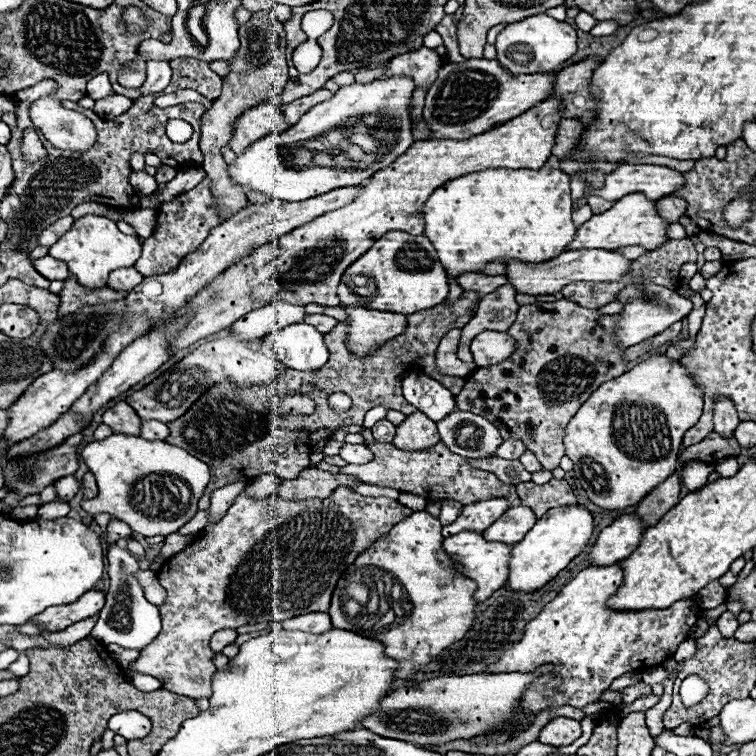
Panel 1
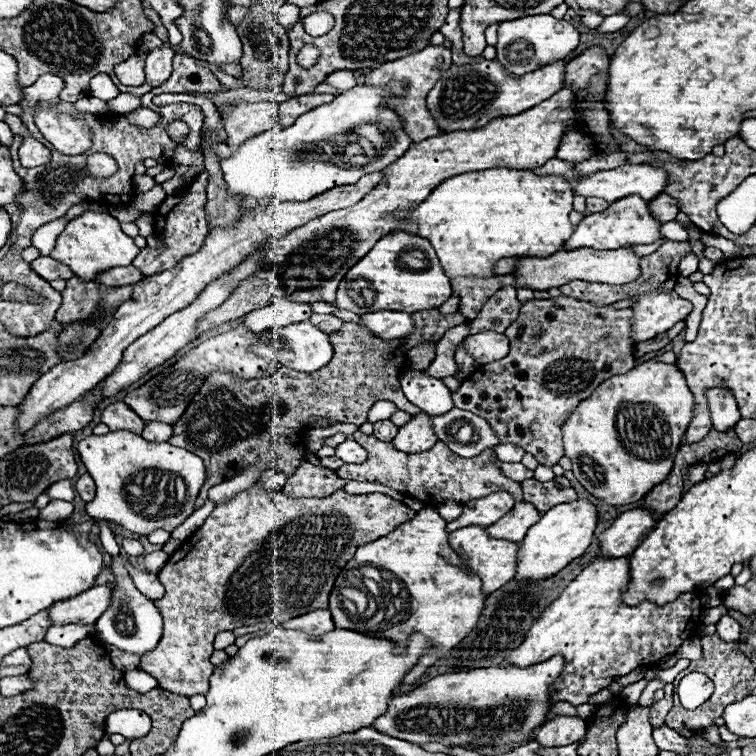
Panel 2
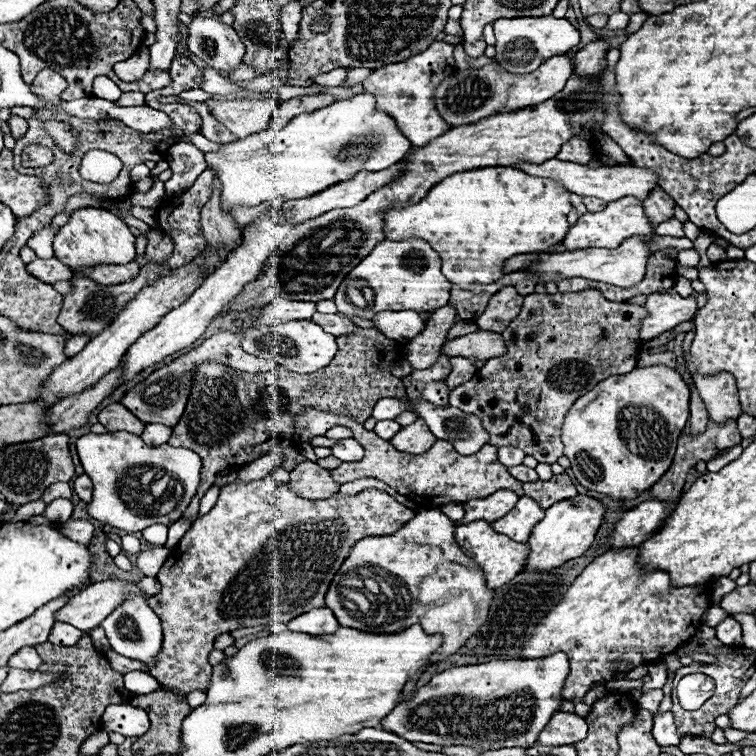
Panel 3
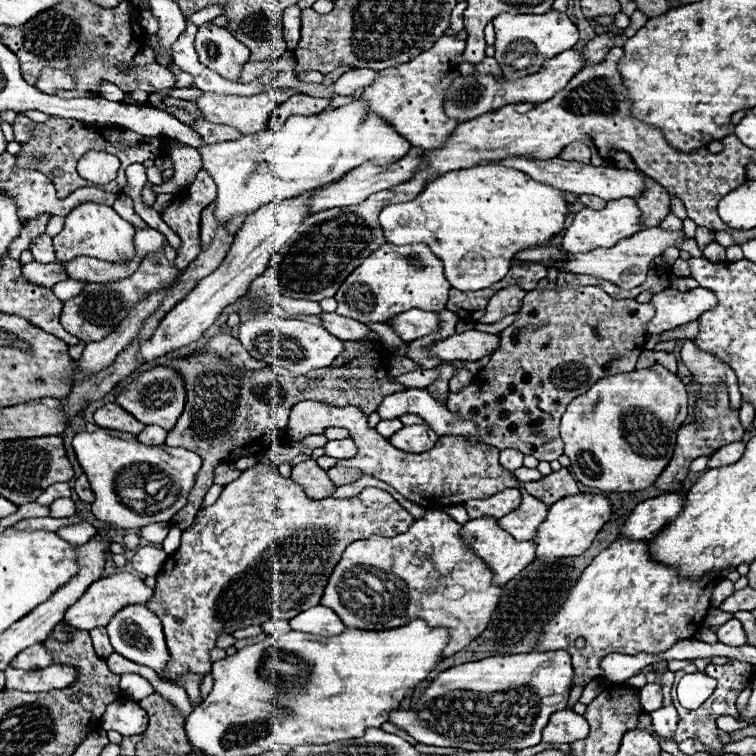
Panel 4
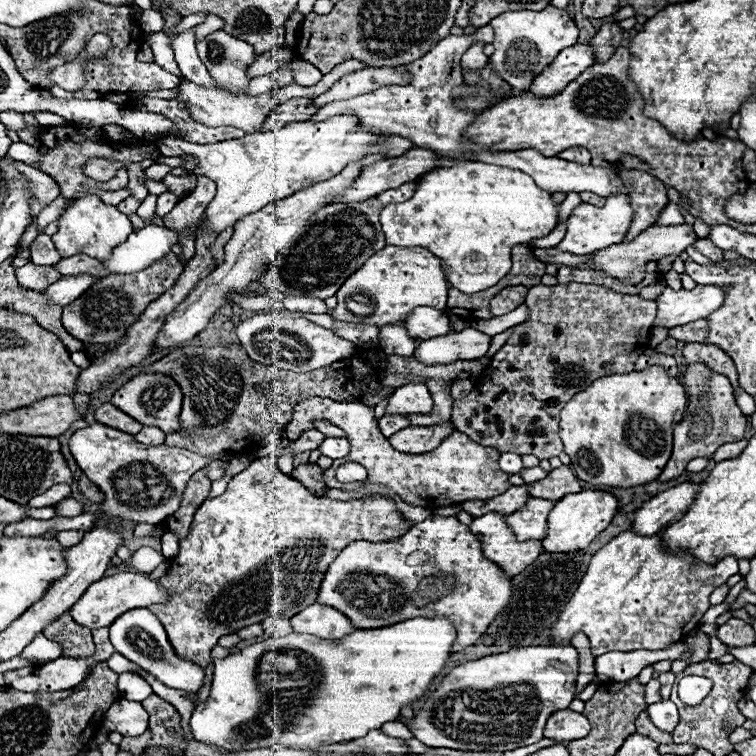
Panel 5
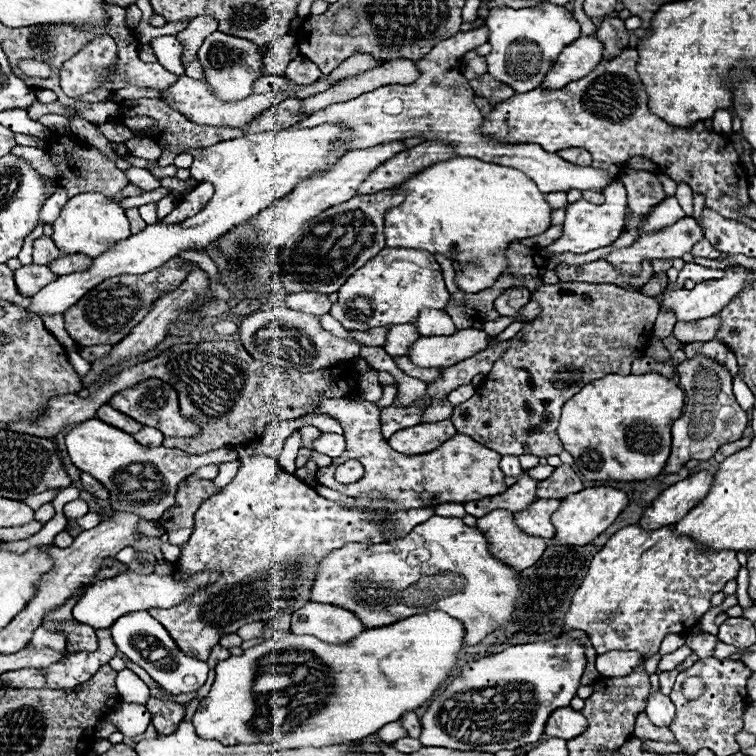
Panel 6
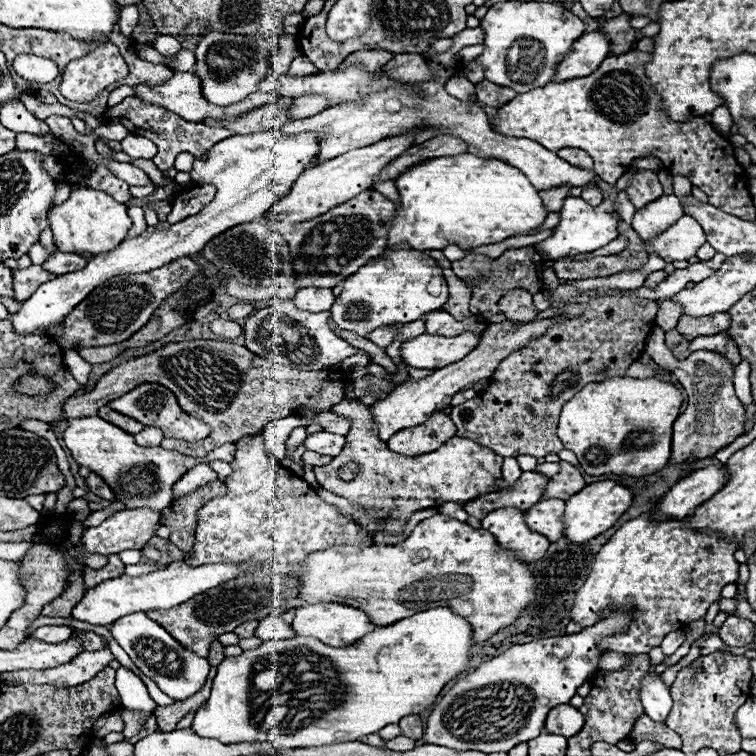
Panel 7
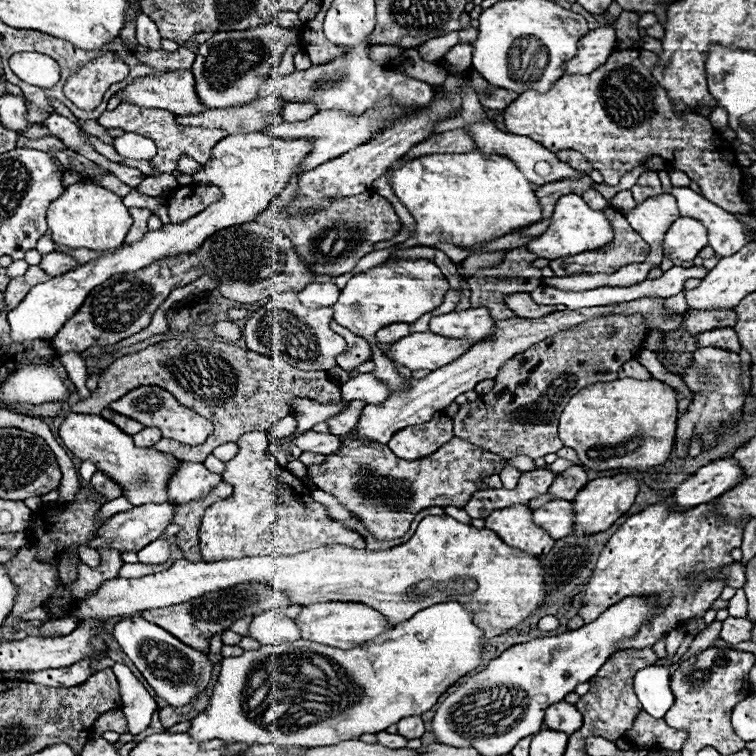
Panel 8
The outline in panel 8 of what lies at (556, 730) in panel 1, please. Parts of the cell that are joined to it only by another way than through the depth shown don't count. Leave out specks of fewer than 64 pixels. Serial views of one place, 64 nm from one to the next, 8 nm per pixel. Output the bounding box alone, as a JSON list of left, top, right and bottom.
[544,702,582,736]

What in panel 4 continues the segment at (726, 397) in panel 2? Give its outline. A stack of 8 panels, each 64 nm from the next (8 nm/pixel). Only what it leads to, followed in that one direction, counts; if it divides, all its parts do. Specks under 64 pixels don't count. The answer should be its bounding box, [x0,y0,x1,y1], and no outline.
[682,340,740,410]

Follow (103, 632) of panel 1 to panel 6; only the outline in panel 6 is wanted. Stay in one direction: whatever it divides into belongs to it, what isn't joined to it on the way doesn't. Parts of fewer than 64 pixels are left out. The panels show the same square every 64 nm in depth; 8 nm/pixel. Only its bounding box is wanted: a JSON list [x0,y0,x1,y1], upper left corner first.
[110,610,208,696]

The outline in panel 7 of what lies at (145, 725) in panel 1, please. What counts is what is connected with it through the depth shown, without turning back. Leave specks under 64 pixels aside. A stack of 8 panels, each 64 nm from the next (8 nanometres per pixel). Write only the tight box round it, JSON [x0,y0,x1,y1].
[120,710,144,740]

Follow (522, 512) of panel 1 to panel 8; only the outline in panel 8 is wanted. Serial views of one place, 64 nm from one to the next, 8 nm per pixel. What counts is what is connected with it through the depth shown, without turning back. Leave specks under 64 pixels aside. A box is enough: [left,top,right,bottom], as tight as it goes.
[534,500,574,538]

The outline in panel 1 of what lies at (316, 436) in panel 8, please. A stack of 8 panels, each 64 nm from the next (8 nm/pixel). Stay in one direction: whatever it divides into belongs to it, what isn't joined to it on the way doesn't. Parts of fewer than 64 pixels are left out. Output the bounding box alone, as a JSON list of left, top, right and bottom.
[340,442,372,464]

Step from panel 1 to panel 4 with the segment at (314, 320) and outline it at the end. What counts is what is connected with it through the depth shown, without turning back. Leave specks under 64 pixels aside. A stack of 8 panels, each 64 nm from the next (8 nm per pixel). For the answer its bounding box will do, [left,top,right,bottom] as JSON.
[320,312,370,340]

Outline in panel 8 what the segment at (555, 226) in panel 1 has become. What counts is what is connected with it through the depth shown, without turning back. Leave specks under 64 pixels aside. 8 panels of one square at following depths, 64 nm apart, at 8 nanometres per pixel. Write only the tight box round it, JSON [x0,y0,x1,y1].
[386,150,540,246]

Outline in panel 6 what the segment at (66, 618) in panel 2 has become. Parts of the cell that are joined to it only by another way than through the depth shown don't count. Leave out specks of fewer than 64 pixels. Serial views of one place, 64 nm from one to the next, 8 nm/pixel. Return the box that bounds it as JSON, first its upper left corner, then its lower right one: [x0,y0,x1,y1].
[74,570,220,630]

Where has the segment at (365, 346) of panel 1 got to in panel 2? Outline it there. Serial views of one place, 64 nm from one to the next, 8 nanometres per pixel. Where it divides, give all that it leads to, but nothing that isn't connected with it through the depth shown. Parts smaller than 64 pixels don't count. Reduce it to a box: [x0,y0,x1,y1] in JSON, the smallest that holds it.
[360,310,414,340]

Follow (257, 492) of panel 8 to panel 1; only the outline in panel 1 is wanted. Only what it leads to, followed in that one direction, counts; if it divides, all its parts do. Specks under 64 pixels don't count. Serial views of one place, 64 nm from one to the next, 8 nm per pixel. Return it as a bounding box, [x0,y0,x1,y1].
[128,486,412,698]

